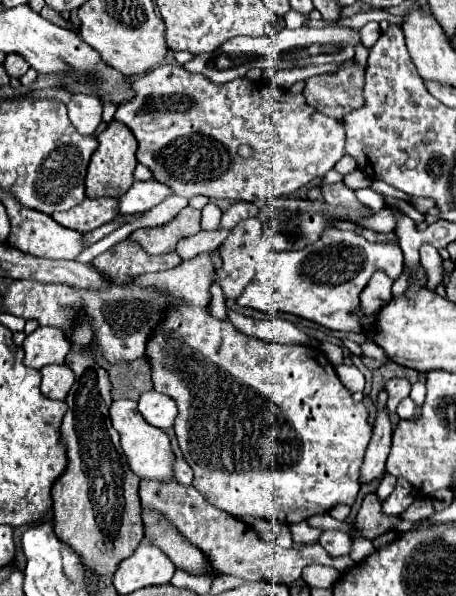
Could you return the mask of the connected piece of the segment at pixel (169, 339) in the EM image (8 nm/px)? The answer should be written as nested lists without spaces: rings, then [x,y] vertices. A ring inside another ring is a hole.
[[[207,253],[197,255],[195,259],[183,261],[181,267],[173,267],[167,271],[157,271],[157,273],[147,273],[141,275],[141,279],[137,277],[135,281],[141,285],[155,285],[161,291],[183,299],[187,305],[183,307],[173,307],[167,311],[161,327],[155,329],[151,341],[147,343],[147,359],[151,361],[151,369],[153,369],[153,385],[159,393],[169,395],[175,403],[177,403],[177,419],[175,419],[175,435],[179,441],[179,449],[185,457],[185,461],[189,463],[189,467],[193,469],[193,483],[191,487],[195,487],[213,507],[231,513],[233,517],[239,515],[253,515],[253,517],[275,517],[287,525],[291,523],[301,523],[305,519],[309,519],[311,515],[317,513],[327,513],[331,507],[343,503],[343,505],[353,505],[357,491],[359,491],[359,469],[363,463],[363,455],[365,449],[371,441],[373,435],[373,425],[369,423],[369,409],[363,401],[355,403],[351,399],[351,391],[339,381],[333,365],[329,363],[329,359],[325,357],[323,351],[313,349],[313,347],[297,347],[297,345],[275,345],[275,343],[265,343],[261,339],[253,339],[247,337],[243,333],[239,333],[231,321],[217,321],[211,315],[211,293],[209,293],[209,285],[211,285],[211,277],[213,277],[213,265],[209,261]]]

